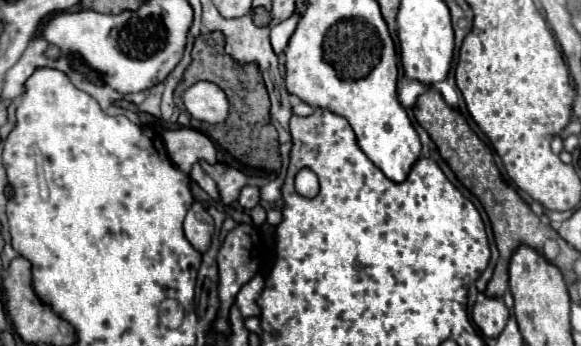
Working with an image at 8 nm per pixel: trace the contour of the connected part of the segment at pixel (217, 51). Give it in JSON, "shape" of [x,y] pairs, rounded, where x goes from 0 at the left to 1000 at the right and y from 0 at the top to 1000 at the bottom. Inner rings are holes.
{"shape":[[[351,95],[334,124],[330,182],[317,205],[317,228],[306,240],[303,263],[320,263],[337,234],[365,234],[375,251],[382,251],[396,292],[396,332],[386,355],[375,355],[375,361],[330,344],[330,367],[358,390],[365,408],[372,408],[386,436],[392,436],[417,477],[478,500],[485,483],[482,436],[478,436],[478,384],[465,355],[465,286],[444,194],[437,182],[413,188],[403,171],[396,171],[386,153],[382,95]]]}

